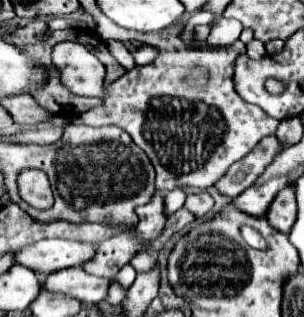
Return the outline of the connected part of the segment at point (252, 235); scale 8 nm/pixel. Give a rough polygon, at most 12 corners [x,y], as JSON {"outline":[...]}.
{"outline":[[241,226],[241,236],[251,248],[267,246],[257,230]]}

